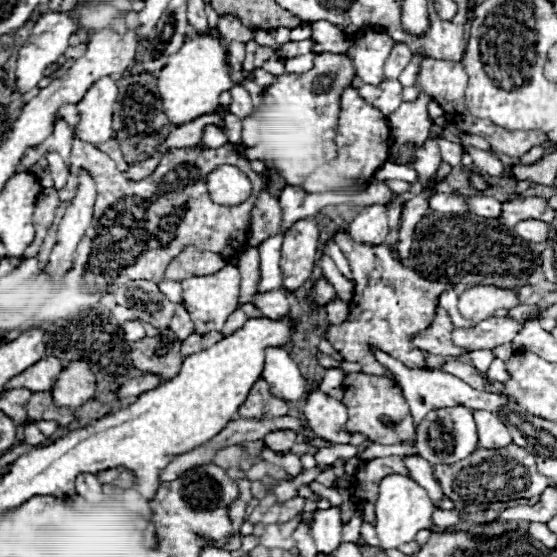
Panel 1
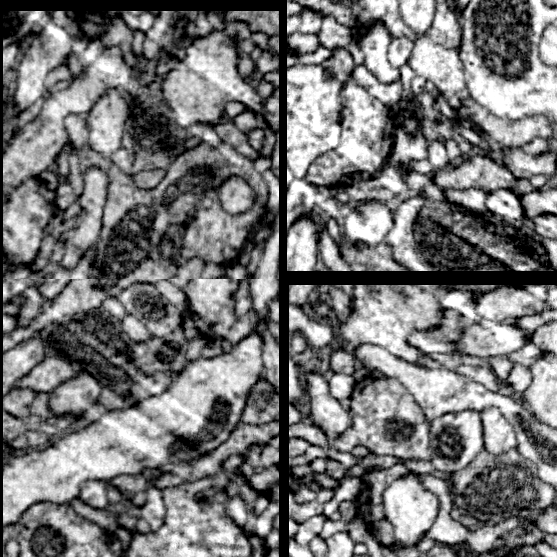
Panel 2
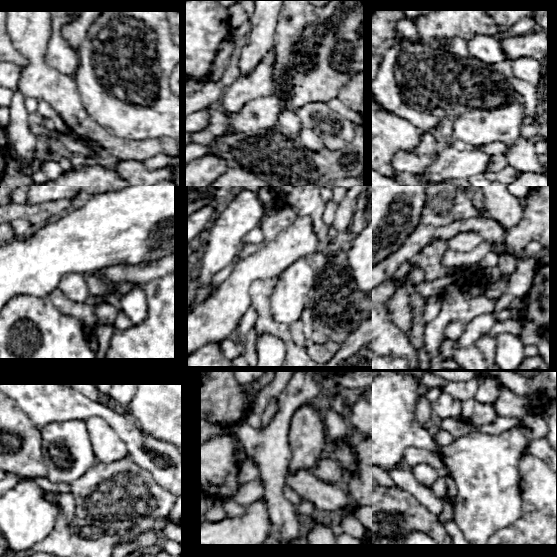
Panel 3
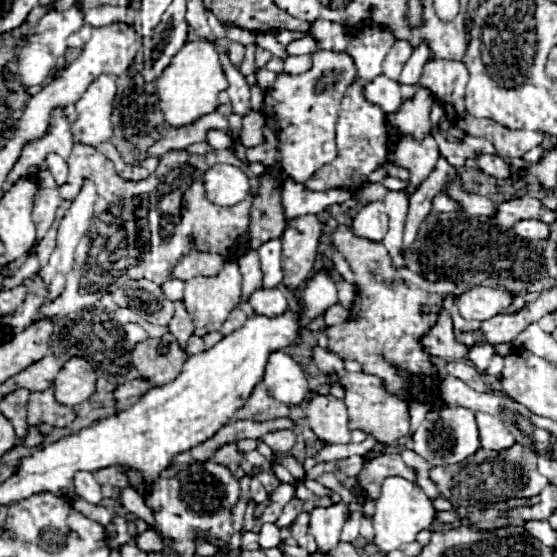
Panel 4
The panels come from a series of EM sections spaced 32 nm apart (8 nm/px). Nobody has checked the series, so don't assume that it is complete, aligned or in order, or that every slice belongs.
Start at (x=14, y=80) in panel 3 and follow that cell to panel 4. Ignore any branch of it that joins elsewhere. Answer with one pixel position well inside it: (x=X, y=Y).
(x=402, y=51)

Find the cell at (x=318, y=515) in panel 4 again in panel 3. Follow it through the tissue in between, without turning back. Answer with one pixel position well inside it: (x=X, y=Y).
(x=509, y=356)

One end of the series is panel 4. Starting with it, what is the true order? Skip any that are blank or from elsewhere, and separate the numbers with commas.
4, 1, 2, 3

